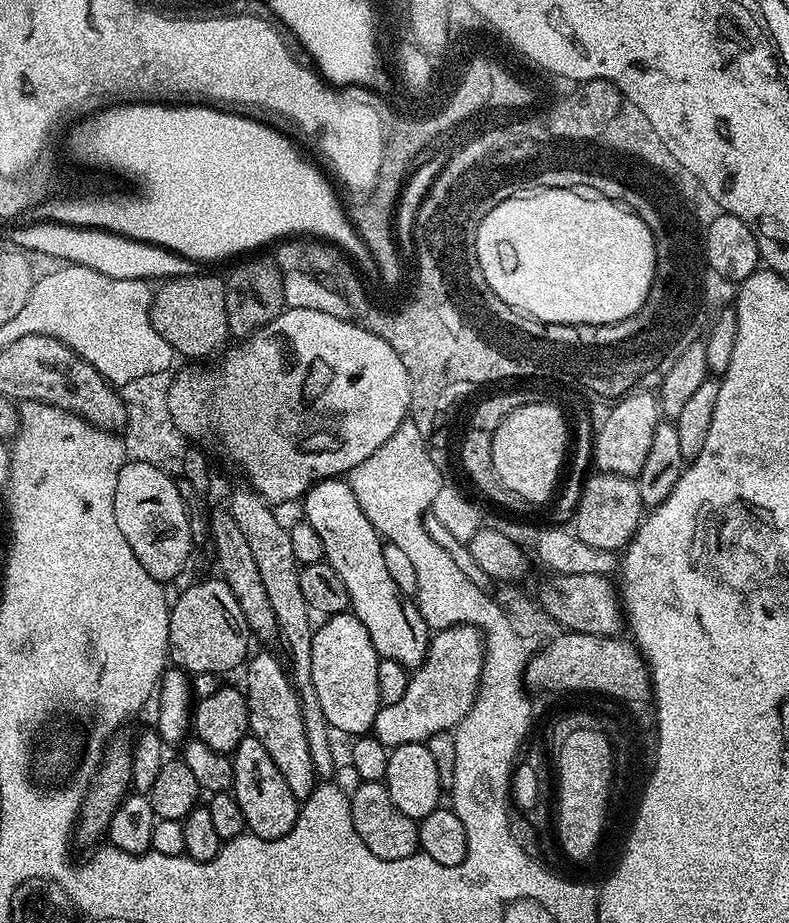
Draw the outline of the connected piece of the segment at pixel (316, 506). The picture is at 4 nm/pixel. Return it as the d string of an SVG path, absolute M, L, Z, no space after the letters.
M347 479L320 480L304 493L302 503L303 519L308 520L314 530L318 530L318 538L322 538L324 547L324 560L338 574L338 578L342 578L348 591L350 611L358 618L358 622L362 622L362 626L366 626L366 634L370 634L370 642L374 642L376 655L385 660L396 660L409 670L419 668L427 658L430 639L428 623L416 609L415 599L404 596L398 586L394 586L394 578L390 578L390 570L386 570L386 558L382 558L382 537L370 518L362 514L362 506L358 506L358 498L354 498L354 490L348 485Z

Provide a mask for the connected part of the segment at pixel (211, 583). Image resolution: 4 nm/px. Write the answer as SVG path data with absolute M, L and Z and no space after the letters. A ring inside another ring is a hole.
M219 578L200 580L192 584L180 597L173 599L168 614L170 618L170 634L168 635L168 655L175 667L184 669L189 674L197 672L214 672L225 674L243 665L249 659L248 640L250 633L246 618L242 618L242 606L238 606L238 598L230 594L230 586Z

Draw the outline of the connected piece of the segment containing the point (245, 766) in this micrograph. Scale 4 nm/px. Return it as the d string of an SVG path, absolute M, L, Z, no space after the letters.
M251 734L244 736L236 751L231 753L230 759L234 770L234 782L230 791L238 806L242 806L245 829L263 840L277 840L290 834L300 813L301 801L296 800L286 786L281 771L271 761L270 753L262 746L262 742Z

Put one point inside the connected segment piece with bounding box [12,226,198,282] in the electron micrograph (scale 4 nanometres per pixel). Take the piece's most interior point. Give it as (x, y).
(150, 262)

